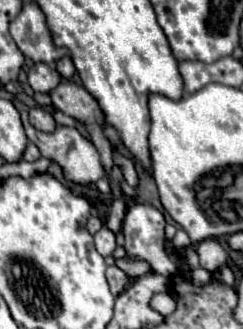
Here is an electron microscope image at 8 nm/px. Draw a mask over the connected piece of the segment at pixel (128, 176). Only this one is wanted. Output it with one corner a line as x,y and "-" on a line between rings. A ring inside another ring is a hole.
116,153
116,155
114,155
114,163
116,163
116,165
120,165
120,167
124,167
124,179
126,179
126,183
128,183
128,185
132,185
132,187
136,187
140,179
138,179
138,171
136,171
134,163
132,163
128,157
120,155
120,153

